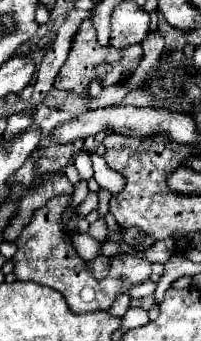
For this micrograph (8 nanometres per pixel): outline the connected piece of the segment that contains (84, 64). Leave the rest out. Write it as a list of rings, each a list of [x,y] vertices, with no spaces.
[[[84,20],[72,40],[72,48],[70,48],[70,54],[68,54],[68,60],[66,64],[62,66],[60,74],[56,76],[56,82],[54,82],[54,88],[58,90],[66,90],[66,92],[72,92],[72,94],[86,94],[88,92],[88,86],[92,80],[98,80],[102,86],[112,86],[112,84],[120,84],[124,82],[126,78],[130,78],[130,74],[136,70],[138,62],[142,60],[142,46],[140,44],[134,44],[134,46],[128,46],[124,50],[116,50],[116,48],[102,48],[96,40],[96,30],[92,26],[90,20]]]

